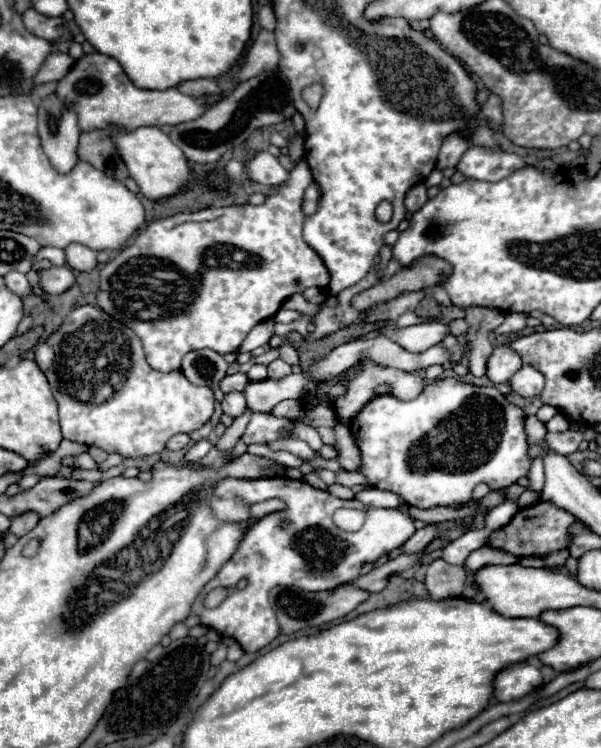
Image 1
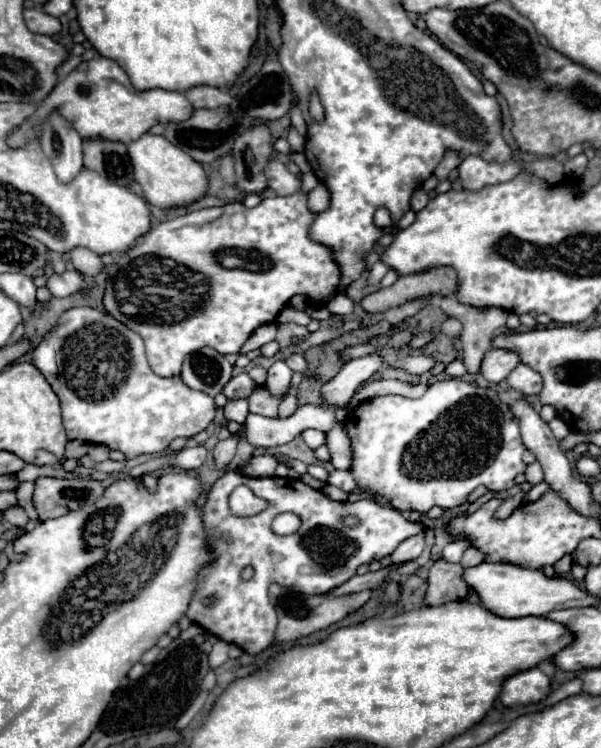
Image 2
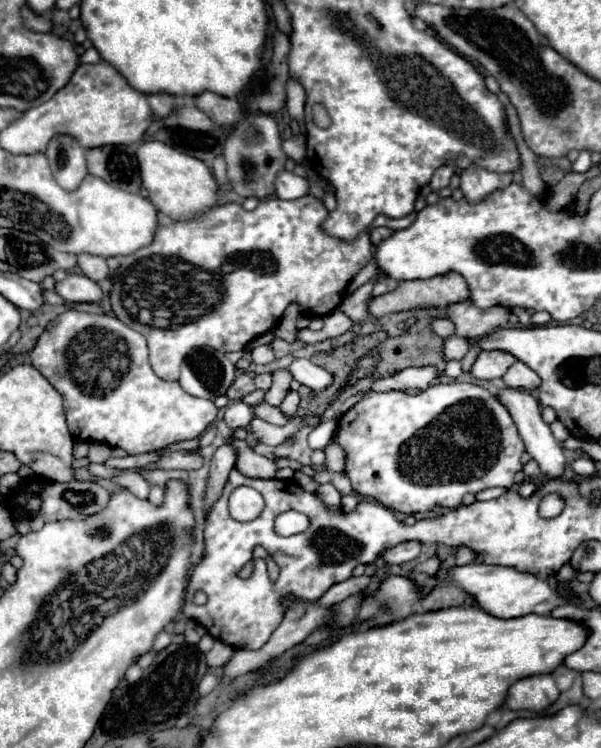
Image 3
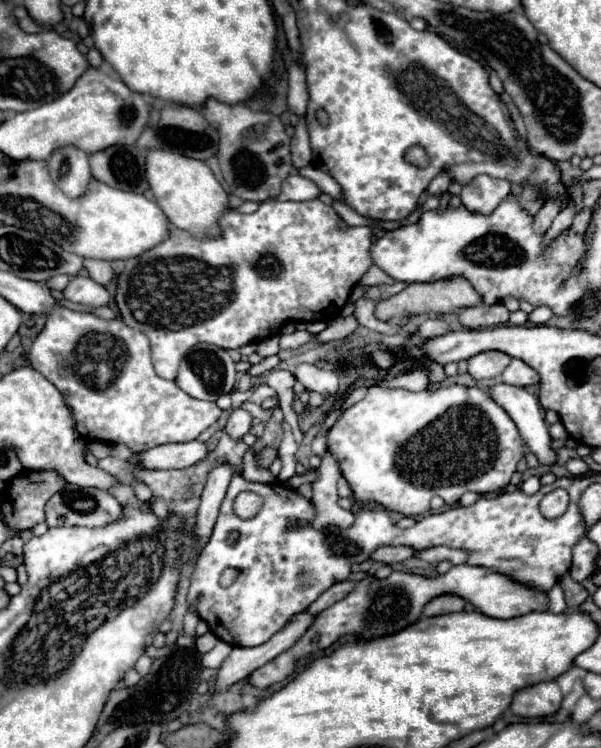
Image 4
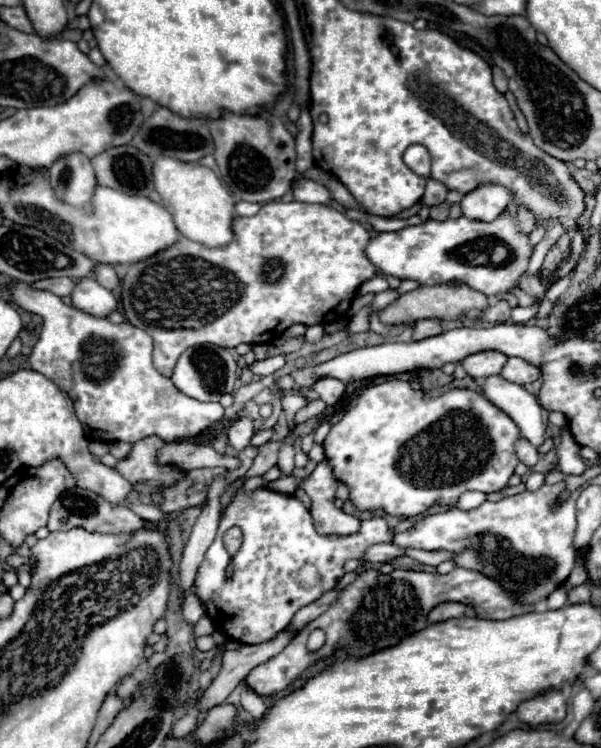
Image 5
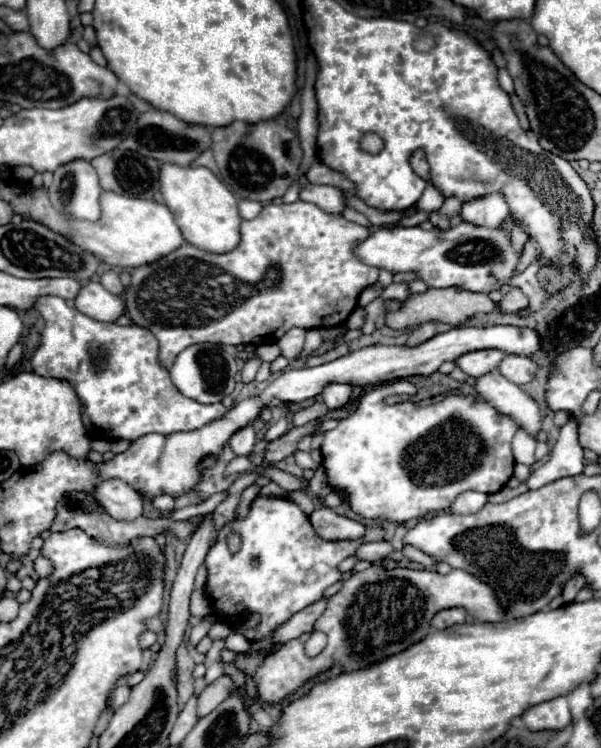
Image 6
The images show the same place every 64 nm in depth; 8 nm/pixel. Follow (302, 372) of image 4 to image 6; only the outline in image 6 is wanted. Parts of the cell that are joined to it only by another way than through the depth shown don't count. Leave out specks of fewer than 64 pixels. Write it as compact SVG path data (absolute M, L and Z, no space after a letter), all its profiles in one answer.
M328 384L322 390L324 404L330 410L338 410L338 408L346 406L350 402L350 396L352 396L352 386L350 384Z

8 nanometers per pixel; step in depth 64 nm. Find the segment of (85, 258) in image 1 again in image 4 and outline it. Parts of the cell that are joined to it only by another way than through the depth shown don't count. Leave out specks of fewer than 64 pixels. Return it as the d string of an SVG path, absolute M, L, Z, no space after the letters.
M84 260L84 266L90 272L90 278L96 280L98 284L102 284L102 286L110 284L116 276L110 262L106 262L106 260Z

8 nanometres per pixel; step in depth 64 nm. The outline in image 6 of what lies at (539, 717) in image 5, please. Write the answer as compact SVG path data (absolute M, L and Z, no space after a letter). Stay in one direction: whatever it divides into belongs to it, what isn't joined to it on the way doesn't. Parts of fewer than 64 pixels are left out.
M564 696L542 702L538 706L532 706L522 714L522 722L528 726L532 732L540 730L562 730L572 724L572 714L570 706Z

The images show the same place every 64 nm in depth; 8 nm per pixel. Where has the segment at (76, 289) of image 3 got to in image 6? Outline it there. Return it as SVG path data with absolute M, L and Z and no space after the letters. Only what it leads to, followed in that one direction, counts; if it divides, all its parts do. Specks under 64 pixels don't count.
M88 282L80 294L76 296L76 310L82 314L100 320L100 322L114 322L124 314L124 300L120 296L110 294L100 282Z

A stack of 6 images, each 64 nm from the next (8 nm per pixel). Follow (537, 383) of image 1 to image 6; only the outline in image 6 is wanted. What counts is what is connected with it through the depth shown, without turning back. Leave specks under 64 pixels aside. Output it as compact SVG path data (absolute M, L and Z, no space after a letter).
M506 354L504 360L502 360L500 366L498 366L498 372L500 372L504 378L508 378L510 382L522 386L522 384L526 384L526 382L530 382L530 380L534 378L536 368L538 368L538 366L536 366L534 360L528 358L528 356Z

